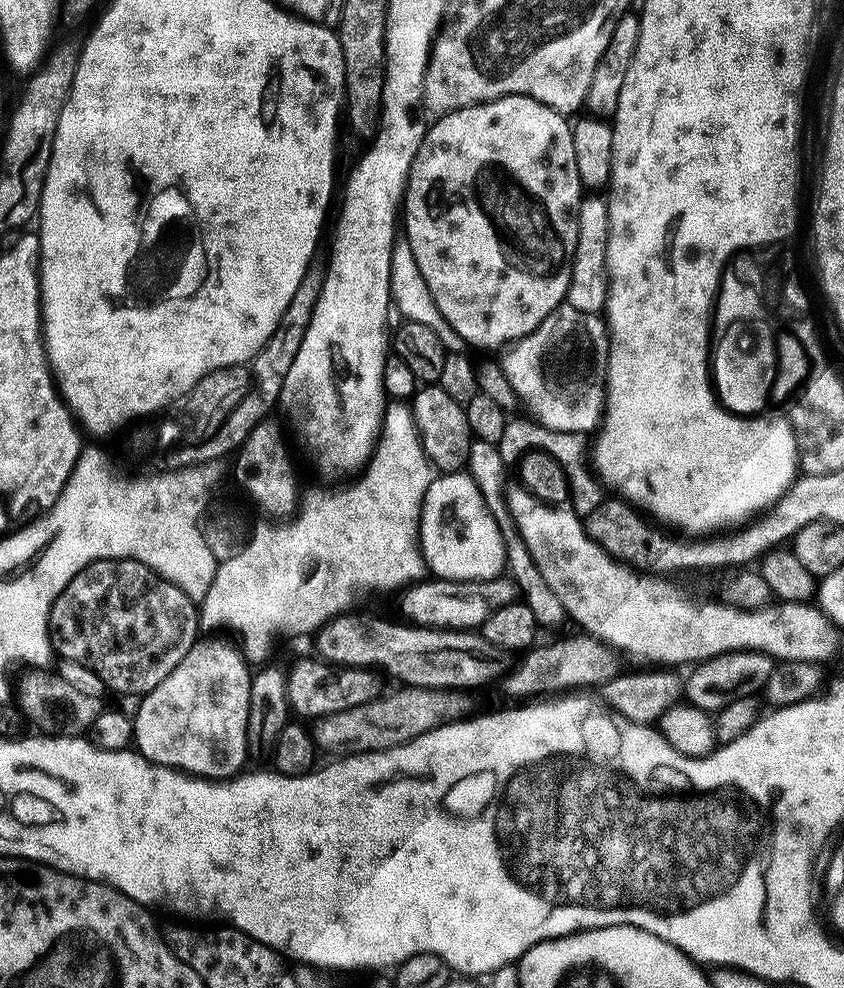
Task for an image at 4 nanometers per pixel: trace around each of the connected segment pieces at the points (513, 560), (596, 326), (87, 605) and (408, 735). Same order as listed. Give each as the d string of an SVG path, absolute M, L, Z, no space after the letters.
M473 439L467 471L474 478L478 488L482 490L483 500L487 504L487 509L490 510L491 516L498 523L499 533L502 534L507 571L515 581L523 603L530 606L530 610L533 611L537 625L544 628L544 626L554 626L561 621L564 622L566 613L562 602L559 601L554 590L547 585L542 573L538 570L538 566L534 564L533 558L530 557L530 550L527 549L526 542L522 540L520 531L517 530L517 524L509 511L506 495L508 484L506 482L506 472L508 472L508 468L502 460L497 445Z
M565 302L559 304L529 336L515 341L516 352L502 360L506 378L510 386L514 386L519 401L525 403L533 412L531 415L550 431L592 434L601 427L608 395L608 333L607 323L597 313L579 312Z
M96 560L92 564L86 565L68 583L66 590L62 590L62 594L58 594L48 619L48 636L52 640L52 651L57 657L65 656L66 659L73 660L74 663L81 664L84 668L89 668L106 687L113 688L116 692L125 692L126 695L133 696L133 698L139 698L145 692L154 690L154 686L158 686L158 682L165 680L174 670L174 666L178 666L178 662L182 662L182 658L186 658L186 654L190 654L190 650L198 643L199 632L200 613L197 601L191 600L181 588L174 586L166 578L159 576L153 568L147 568L137 560Z
M439 688L399 689L392 696L389 704L373 702L363 704L354 710L342 710L338 714L330 714L315 721L314 739L321 749L332 754L355 754L357 752L384 752L399 744L410 742L422 734L443 724L451 724L454 720L465 719L464 704L455 700L455 695L445 694Z

